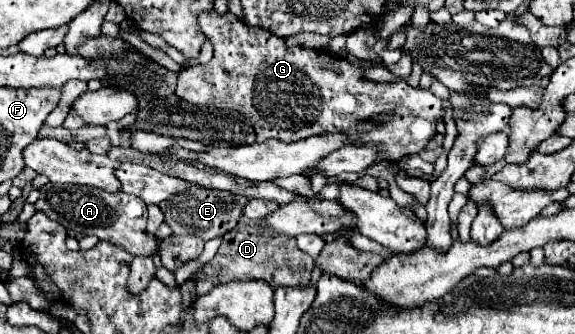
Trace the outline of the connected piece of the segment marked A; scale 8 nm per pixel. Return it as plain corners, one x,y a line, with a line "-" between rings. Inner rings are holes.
48,183
40,191
40,199
36,201
38,211
46,211
50,219
62,223
66,229
76,231
78,235
96,235
102,241
110,241
134,255
152,255
158,251
158,243
154,235
146,231
146,203
140,197
128,193
106,193
100,189
80,187
80,185
56,185

